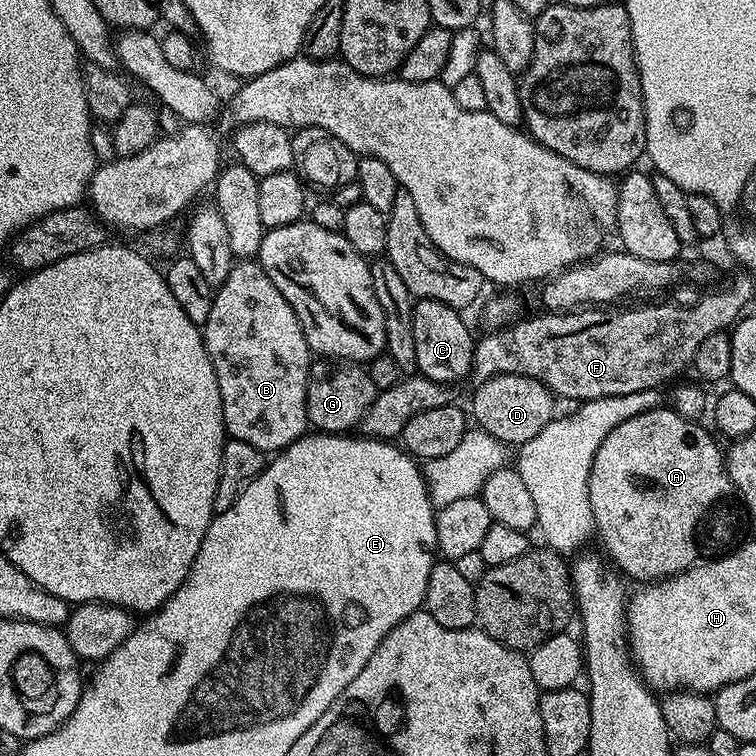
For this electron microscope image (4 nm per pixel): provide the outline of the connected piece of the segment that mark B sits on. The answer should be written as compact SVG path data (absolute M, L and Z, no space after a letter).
M255 259L236 260L233 263L230 274L226 274L226 282L222 282L219 288L215 289L212 305L210 306L210 318L206 318L206 322L202 326L202 335L204 337L204 345L208 351L208 357L214 366L214 374L218 378L218 390L222 394L224 427L231 439L250 442L250 446L254 446L262 453L275 454L289 448L295 440L300 439L301 436L309 431L306 394L308 393L308 374L310 371L310 359L308 360L310 349L306 338L302 334L302 326L298 322L298 314L294 314L290 302L286 302L286 298L282 298L282 294L278 291L278 286L274 286L274 282L270 282L266 270Z

